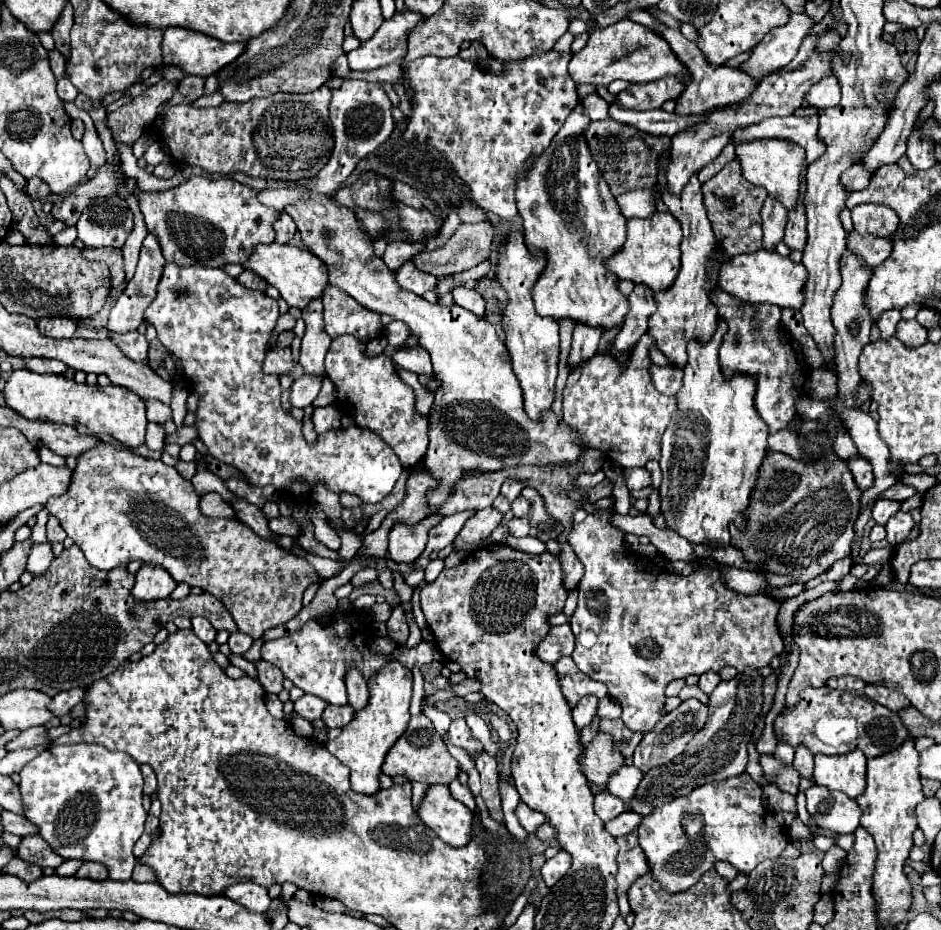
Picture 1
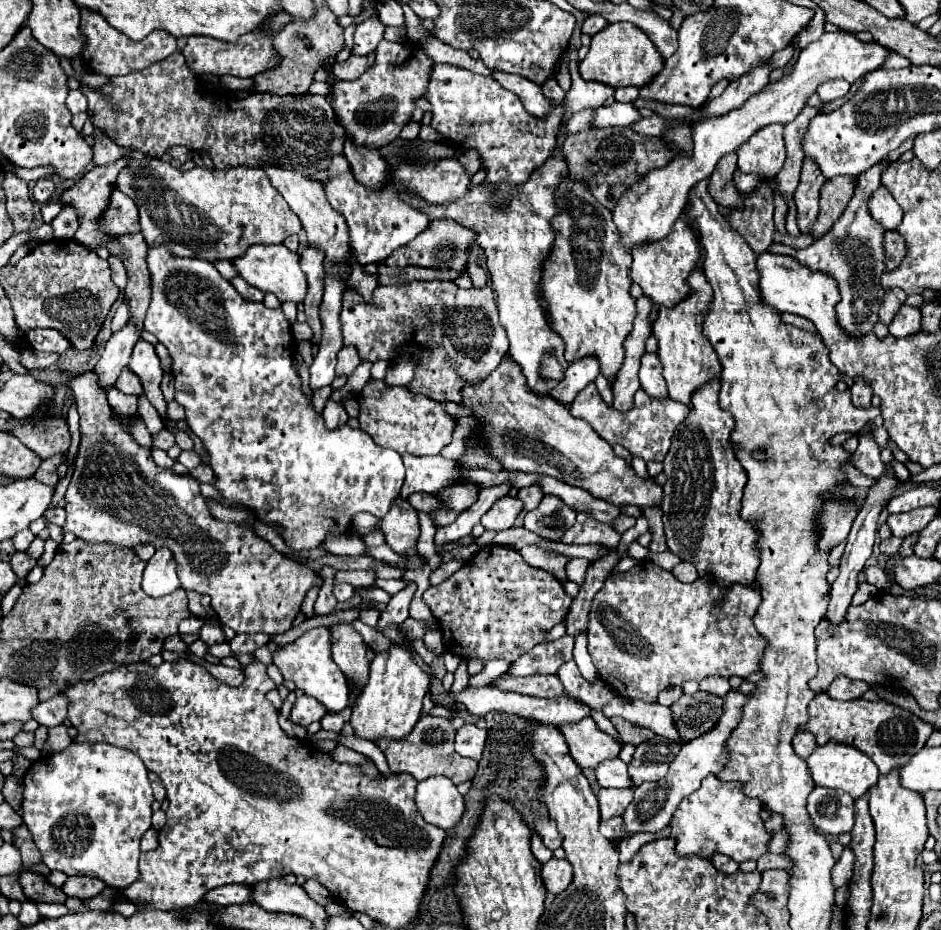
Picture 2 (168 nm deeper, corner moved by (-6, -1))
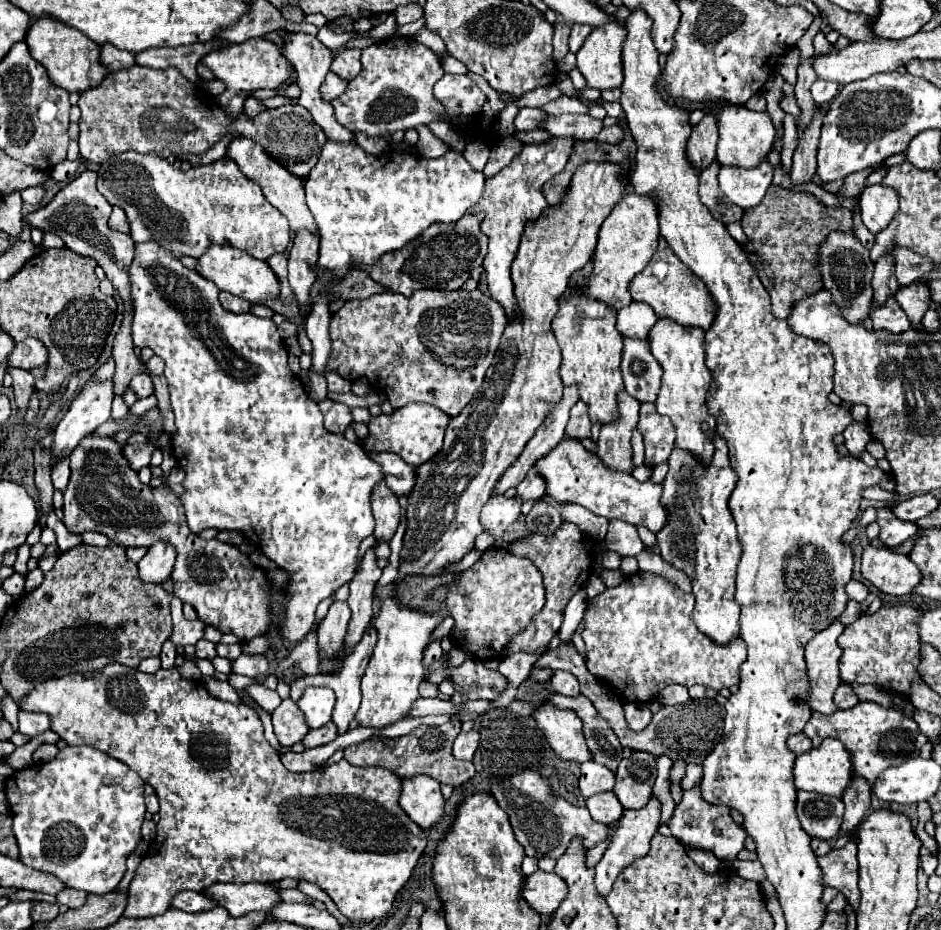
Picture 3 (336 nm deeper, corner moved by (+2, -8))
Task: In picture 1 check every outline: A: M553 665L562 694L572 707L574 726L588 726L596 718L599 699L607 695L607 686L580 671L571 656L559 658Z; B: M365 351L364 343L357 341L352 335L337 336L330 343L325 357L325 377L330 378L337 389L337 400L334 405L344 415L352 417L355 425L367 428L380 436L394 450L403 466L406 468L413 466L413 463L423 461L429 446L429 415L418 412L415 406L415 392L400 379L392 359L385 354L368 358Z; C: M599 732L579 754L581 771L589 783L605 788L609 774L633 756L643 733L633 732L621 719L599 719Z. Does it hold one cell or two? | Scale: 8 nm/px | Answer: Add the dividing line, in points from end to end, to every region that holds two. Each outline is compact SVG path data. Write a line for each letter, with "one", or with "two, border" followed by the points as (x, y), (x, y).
A: two, border (598, 699), (594, 695), (584, 695), (573, 707)
B: one
C: two, border (599, 731), (604, 731), (612, 738), (614, 746), (624, 757)

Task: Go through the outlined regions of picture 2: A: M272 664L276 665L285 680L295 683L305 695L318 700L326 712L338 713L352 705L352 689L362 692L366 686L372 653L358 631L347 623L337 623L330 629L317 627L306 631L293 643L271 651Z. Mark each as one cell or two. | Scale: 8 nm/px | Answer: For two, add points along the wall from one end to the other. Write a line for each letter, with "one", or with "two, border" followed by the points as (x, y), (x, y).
A: two, border (330, 629), (331, 658), (352, 688)

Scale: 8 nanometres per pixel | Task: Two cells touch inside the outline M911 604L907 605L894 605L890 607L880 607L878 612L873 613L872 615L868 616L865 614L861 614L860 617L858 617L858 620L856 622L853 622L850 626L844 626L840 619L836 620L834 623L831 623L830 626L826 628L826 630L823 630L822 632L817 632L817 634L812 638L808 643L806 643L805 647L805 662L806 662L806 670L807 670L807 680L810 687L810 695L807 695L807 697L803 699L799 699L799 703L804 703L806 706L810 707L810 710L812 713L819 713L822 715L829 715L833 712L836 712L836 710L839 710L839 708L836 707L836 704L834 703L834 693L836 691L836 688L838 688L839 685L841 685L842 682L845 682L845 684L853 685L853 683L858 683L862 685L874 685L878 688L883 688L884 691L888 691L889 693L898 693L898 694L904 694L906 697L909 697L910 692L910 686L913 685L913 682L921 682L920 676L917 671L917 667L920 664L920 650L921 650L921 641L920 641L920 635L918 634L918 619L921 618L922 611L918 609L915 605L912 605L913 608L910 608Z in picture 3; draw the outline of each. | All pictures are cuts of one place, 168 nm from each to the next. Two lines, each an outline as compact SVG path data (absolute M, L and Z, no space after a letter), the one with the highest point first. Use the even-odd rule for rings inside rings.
M911 604L880 607L868 616L861 614L856 622L845 626L838 637L842 648L839 660L840 679L845 684L874 685L889 693L909 697L913 682L921 682L917 667L920 664L921 641L918 634L918 619L922 611Z
M840 619L836 620L834 623L831 623L826 630L817 632L814 638L806 643L805 662L810 695L799 699L799 703L804 703L806 706L810 707L812 713L829 715L839 710L834 703L833 697L836 688L842 683L839 673L839 660L841 658L842 648L840 648L837 640L844 628L845 626L840 622Z

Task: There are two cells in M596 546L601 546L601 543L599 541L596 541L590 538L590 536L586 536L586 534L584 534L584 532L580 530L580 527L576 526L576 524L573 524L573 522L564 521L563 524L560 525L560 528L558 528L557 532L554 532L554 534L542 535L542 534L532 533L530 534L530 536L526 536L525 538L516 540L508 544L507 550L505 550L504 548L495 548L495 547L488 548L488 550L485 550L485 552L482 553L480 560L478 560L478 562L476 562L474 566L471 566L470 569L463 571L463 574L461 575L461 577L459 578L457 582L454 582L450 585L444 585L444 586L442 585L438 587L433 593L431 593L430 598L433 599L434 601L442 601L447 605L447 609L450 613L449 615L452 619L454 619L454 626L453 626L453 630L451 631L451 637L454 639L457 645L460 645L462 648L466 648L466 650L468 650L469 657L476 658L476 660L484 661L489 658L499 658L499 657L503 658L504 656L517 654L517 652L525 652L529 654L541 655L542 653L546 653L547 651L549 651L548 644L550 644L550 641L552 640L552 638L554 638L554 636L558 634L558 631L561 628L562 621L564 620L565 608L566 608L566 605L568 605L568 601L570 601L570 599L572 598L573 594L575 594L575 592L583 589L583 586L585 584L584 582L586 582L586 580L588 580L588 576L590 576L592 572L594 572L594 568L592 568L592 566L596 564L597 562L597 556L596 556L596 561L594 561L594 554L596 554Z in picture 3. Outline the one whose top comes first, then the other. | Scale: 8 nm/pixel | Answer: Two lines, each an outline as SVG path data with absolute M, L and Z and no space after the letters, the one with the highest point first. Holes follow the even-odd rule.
M565 521L554 534L532 533L530 536L508 544L507 550L510 554L528 558L534 562L536 568L542 573L543 586L545 587L545 603L543 609L532 617L529 625L518 634L514 634L513 638L510 638L509 645L505 648L504 656L517 654L517 652L541 655L549 651L548 644L561 628L568 601L570 601L575 592L583 589L584 582L594 572L592 566L597 562L597 556L596 561L594 561L596 546L601 546L601 543L590 538L590 536L586 536L580 530L580 527L573 524L573 522Z
M488 548L474 566L463 571L457 582L438 587L430 598L442 601L447 605L449 615L454 619L451 637L462 648L468 650L469 657L484 661L489 658L503 658L505 648L514 634L524 630L535 614L543 609L545 603L545 587L542 573L534 562L526 557L514 556L504 548Z

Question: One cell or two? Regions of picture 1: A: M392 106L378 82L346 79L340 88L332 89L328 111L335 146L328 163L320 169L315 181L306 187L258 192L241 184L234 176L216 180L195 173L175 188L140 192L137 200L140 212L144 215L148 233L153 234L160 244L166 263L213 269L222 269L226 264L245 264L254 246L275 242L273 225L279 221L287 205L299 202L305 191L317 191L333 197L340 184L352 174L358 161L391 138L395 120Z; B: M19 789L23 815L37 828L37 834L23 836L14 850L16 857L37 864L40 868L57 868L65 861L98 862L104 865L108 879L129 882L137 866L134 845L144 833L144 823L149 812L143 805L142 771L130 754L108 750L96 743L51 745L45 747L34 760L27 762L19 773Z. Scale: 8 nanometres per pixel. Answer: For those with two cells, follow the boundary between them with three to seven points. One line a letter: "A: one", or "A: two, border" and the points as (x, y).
A: two, border (258, 192), (258, 198), (263, 203), (282, 211)
B: two, border (36, 834), (53, 852), (65, 860)

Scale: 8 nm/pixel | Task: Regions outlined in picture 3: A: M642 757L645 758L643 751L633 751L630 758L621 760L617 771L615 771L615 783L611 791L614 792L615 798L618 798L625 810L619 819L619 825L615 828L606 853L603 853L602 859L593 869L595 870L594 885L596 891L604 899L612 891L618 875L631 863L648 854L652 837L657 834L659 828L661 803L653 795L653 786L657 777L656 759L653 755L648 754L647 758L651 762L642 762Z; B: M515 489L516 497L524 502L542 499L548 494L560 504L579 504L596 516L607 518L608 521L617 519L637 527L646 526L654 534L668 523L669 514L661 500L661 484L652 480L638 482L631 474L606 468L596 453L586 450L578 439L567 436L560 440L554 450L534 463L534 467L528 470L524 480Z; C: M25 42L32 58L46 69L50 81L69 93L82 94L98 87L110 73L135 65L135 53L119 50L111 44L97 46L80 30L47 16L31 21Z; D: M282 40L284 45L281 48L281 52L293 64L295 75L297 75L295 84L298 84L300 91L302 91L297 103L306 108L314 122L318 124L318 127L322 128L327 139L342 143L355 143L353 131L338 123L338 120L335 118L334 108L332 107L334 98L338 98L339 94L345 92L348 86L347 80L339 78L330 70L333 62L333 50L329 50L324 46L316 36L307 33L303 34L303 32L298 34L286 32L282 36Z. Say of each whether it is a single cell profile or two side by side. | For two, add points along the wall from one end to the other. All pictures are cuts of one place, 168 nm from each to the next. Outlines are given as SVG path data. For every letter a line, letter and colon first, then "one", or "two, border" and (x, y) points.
A: two, border (652, 794), (641, 807), (625, 809)
B: two, border (534, 466), (544, 479), (545, 491), (547, 493)
C: two, border (101, 47), (101, 61), (111, 72)
D: two, border (330, 72), (319, 86), (319, 94), (323, 99), (331, 102)

